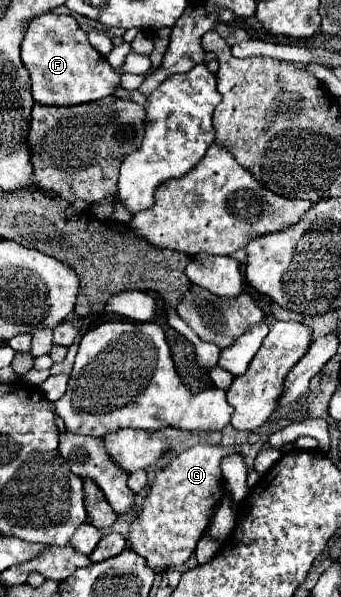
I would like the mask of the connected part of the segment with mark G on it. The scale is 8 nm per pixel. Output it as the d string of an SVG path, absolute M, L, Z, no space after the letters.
M195 444L179 454L165 470L157 470L157 478L145 504L141 506L141 514L129 530L131 548L141 554L153 570L183 564L193 554L195 544L209 526L213 508L225 496L221 482L221 460L233 452L239 450L233 446L225 448L221 444Z

